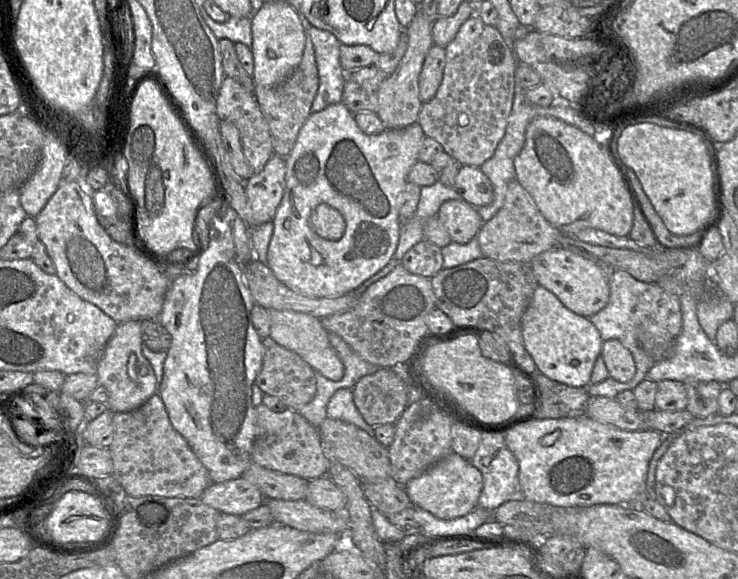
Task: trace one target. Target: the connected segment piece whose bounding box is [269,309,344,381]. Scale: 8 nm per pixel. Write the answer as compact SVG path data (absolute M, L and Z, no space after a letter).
M269 310L270 337L284 348L297 353L316 372L332 381L339 381L344 375L344 366L331 346L328 332L322 326L321 319L306 313L290 310Z

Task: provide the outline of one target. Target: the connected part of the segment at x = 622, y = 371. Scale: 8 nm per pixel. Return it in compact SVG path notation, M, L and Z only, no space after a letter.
M619 340L603 342L602 356L610 378L626 383L636 374L636 364L632 353Z

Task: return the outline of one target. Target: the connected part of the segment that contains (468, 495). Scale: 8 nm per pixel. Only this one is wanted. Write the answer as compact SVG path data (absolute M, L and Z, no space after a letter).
M451 451L420 476L409 480L404 487L414 506L430 512L439 519L450 520L464 516L478 506L483 476L470 460Z

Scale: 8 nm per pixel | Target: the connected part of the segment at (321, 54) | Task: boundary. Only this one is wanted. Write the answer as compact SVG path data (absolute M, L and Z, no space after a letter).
M311 25L310 28L308 29L308 35L313 44L316 66L318 70L318 90L312 102L310 112L317 113L324 110L326 107L330 105L342 102L343 89L344 89L344 84L346 82L346 72L344 71L344 69L340 64L339 56L340 56L340 46L345 44L341 44L332 33L325 30L318 29Z

